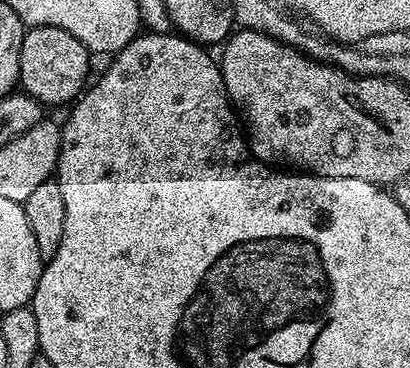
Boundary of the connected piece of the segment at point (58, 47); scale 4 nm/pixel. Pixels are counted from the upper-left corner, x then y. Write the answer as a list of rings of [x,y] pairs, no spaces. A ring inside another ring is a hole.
[[[27,27],[23,32],[23,44],[21,45],[19,87],[26,94],[32,95],[38,103],[42,103],[48,108],[59,107],[62,103],[74,104],[88,86],[87,74],[91,71],[91,59],[93,60],[92,52],[88,51],[85,45],[81,45],[81,41],[77,41],[77,37],[73,37],[73,33],[56,27]]]

